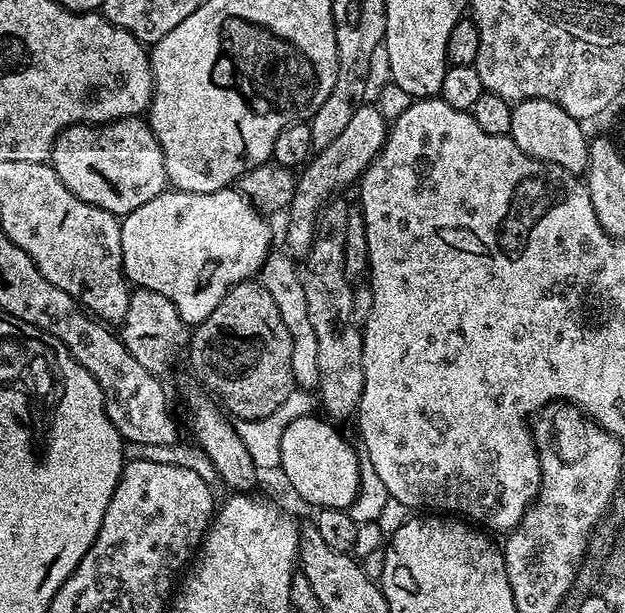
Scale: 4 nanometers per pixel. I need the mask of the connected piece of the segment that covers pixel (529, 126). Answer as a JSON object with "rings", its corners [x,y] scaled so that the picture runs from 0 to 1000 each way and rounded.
{"rings":[[[842,162],[821,170],[816,227],[838,250],[909,276],[917,285],[930,287],[944,271],[944,235],[941,220],[931,215],[933,202],[917,194],[896,171],[875,162]]]}

